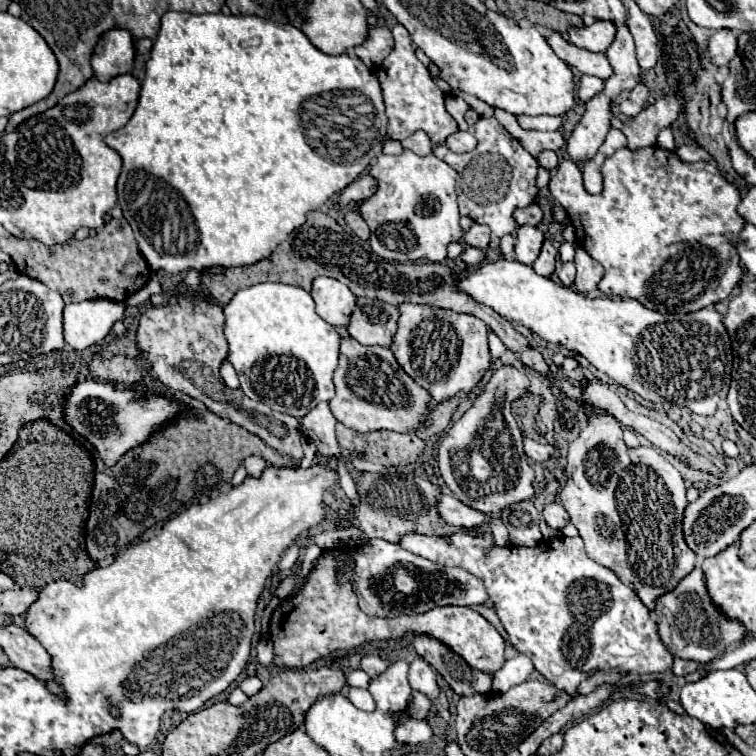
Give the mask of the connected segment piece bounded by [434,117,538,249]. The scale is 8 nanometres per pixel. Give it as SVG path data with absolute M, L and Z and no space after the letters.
M482 117L476 125L470 127L470 133L478 139L474 151L458 155L448 151L448 147L438 145L434 149L434 155L446 161L458 173L456 193L458 193L460 213L470 217L474 223L488 225L492 231L488 247L498 249L500 237L518 229L518 223L514 221L514 211L532 205L534 197L538 195L536 187L538 163L494 117L490 119Z

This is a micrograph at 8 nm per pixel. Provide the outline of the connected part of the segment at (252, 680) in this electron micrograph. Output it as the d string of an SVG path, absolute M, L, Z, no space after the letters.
M246 677L240 685L240 689L250 697L250 695L256 695L260 689L262 689L262 681L258 677Z

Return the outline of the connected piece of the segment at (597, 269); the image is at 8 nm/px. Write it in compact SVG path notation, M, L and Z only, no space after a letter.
M576 247L574 265L576 265L576 283L574 283L576 289L584 295L594 291L604 275L604 267L598 261L594 261L582 247Z

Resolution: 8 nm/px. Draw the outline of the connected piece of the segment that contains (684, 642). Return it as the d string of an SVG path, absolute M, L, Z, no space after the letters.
M700 567L692 569L678 585L676 589L660 595L656 599L654 615L658 617L658 635L664 647L670 651L670 655L678 659L688 659L696 663L708 663L716 657L720 657L726 649L742 643L748 635L744 623L740 619L726 617L720 607L712 601L706 577Z

